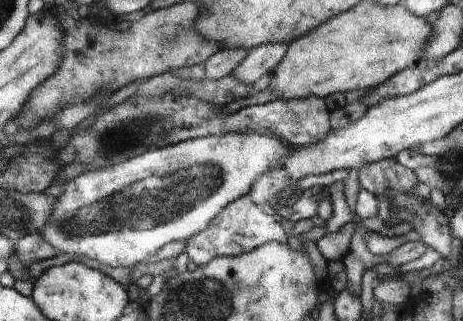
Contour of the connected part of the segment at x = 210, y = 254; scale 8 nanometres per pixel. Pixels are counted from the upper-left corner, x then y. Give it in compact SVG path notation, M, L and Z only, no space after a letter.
M247 194L224 206L223 210L207 224L205 230L201 230L199 234L189 238L186 242L186 252L190 258L191 266L198 267L205 266L207 262L218 256L236 257L254 251L265 243L281 242L281 244L286 244L287 241L288 235L278 219L266 214Z

